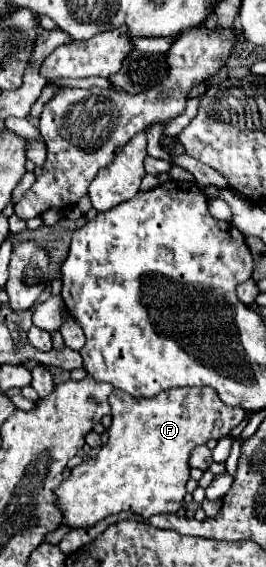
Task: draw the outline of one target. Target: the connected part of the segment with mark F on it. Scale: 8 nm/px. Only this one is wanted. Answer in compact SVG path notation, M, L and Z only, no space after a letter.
M210 387L168 389L152 399L112 393L108 403L112 407L108 443L96 459L76 465L72 477L56 489L64 523L74 529L90 527L120 511L132 511L144 519L158 513L176 513L186 495L192 449L230 433L246 415L244 409L222 403Z

